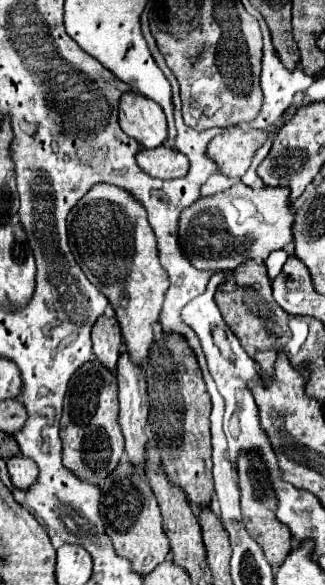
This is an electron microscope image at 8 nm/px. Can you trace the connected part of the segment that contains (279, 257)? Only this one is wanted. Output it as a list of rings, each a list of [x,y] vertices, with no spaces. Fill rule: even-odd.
[[[278,249],[278,251],[272,251],[268,261],[266,261],[266,267],[268,267],[268,275],[274,279],[280,271],[282,271],[282,265],[286,263],[286,251],[284,249]]]

